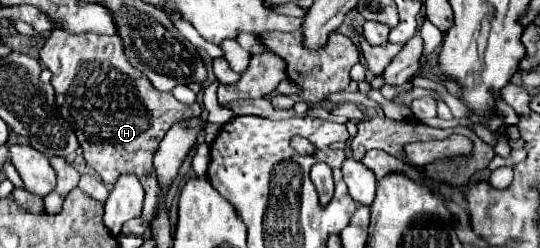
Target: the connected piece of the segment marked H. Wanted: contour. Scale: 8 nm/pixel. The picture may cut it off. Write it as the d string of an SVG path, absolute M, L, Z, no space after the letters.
M54 30L50 38L46 40L44 48L40 50L40 62L54 74L52 86L56 90L56 106L60 110L60 116L66 122L70 122L70 126L76 130L86 164L92 166L96 174L102 178L102 182L106 184L114 184L120 174L138 176L146 192L141 217L150 224L156 218L156 210L158 210L160 196L162 196L152 158L158 150L160 140L176 122L200 116L202 112L200 104L198 108L188 108L182 102L178 102L170 92L156 90L142 72L138 72L136 68L128 64L118 36L102 36L102 34L92 34L92 32L90 34L68 34L64 30Z

